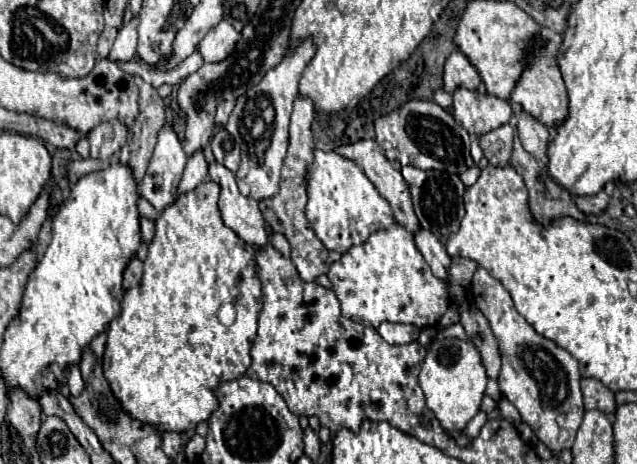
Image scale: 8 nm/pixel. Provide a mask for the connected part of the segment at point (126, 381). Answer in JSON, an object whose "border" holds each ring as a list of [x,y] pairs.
{"border":[[[207,180],[201,186],[197,186],[195,190],[181,194],[171,206],[167,206],[163,210],[161,218],[155,222],[157,232],[155,232],[153,242],[149,244],[149,254],[143,264],[141,284],[137,288],[125,291],[123,302],[121,302],[121,314],[109,324],[109,330],[107,330],[109,338],[107,338],[107,346],[105,346],[105,354],[103,354],[103,372],[105,372],[105,378],[109,380],[113,394],[119,398],[119,402],[123,404],[127,414],[131,414],[133,418],[137,418],[141,422],[153,424],[161,432],[165,432],[165,430],[185,432],[185,430],[193,430],[199,422],[209,420],[211,412],[215,412],[215,408],[219,406],[215,388],[221,382],[243,376],[251,364],[249,352],[251,352],[253,340],[257,336],[257,318],[261,312],[261,284],[259,284],[259,276],[257,276],[255,248],[251,244],[239,240],[239,236],[235,236],[235,232],[231,232],[231,228],[227,228],[223,224],[217,200],[219,200],[219,186],[213,180]]]}

